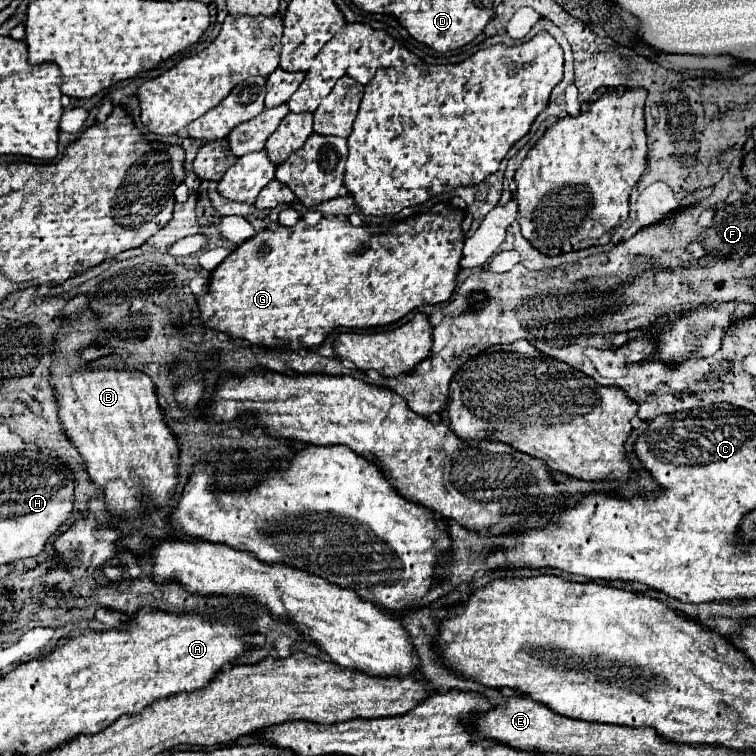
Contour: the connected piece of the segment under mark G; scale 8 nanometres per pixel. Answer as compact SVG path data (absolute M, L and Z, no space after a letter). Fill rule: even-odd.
M438 203L422 215L392 225L386 233L370 231L366 225L354 227L340 217L322 217L316 227L308 227L304 219L300 219L294 227L278 225L276 229L264 229L238 245L212 271L208 295L198 299L200 319L212 329L228 333L232 339L286 349L316 347L336 327L368 329L394 323L414 307L444 303L452 297L466 239L462 221L462 209L450 203Z

